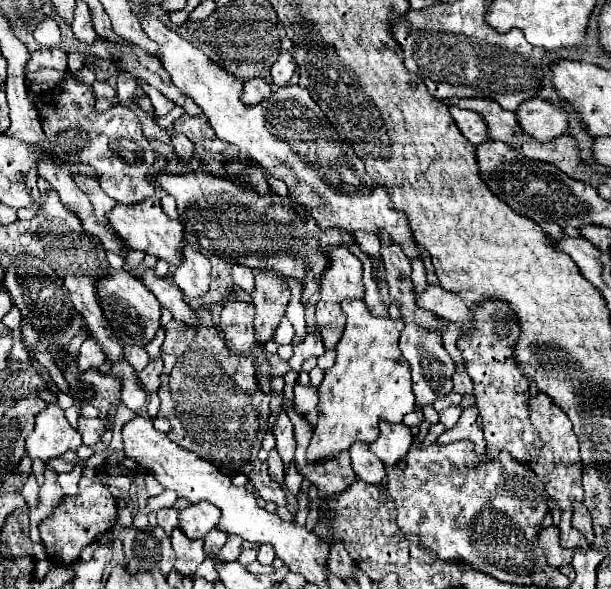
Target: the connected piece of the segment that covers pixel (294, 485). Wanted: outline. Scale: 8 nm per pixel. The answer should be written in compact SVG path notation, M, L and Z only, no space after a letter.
M291 462L289 468L287 468L287 472L285 472L285 486L287 486L287 490L289 490L291 494L299 494L301 482L303 482L303 478L299 478L299 474L297 474L297 470L295 470L295 464Z

